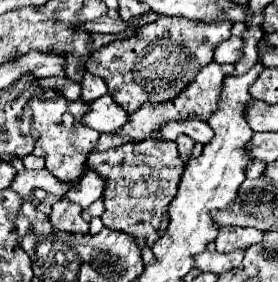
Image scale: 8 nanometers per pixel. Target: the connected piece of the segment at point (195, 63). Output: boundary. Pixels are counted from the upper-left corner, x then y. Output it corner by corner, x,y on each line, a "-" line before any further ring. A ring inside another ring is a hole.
158,17
158,21
144,25
134,37
116,39
96,53
86,63
86,71
106,81
108,93
126,111
136,111
144,103
166,103
180,95
192,79
196,79
200,67
214,59
218,43
232,35
232,21
196,23
180,17

